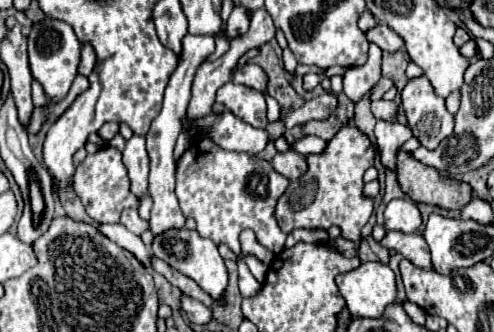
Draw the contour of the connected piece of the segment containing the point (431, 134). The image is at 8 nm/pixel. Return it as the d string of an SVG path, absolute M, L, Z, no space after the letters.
M426 76L406 84L402 90L402 106L414 136L428 150L434 150L444 138L452 134L454 116L446 110L444 98L432 92L432 84L428 84Z

